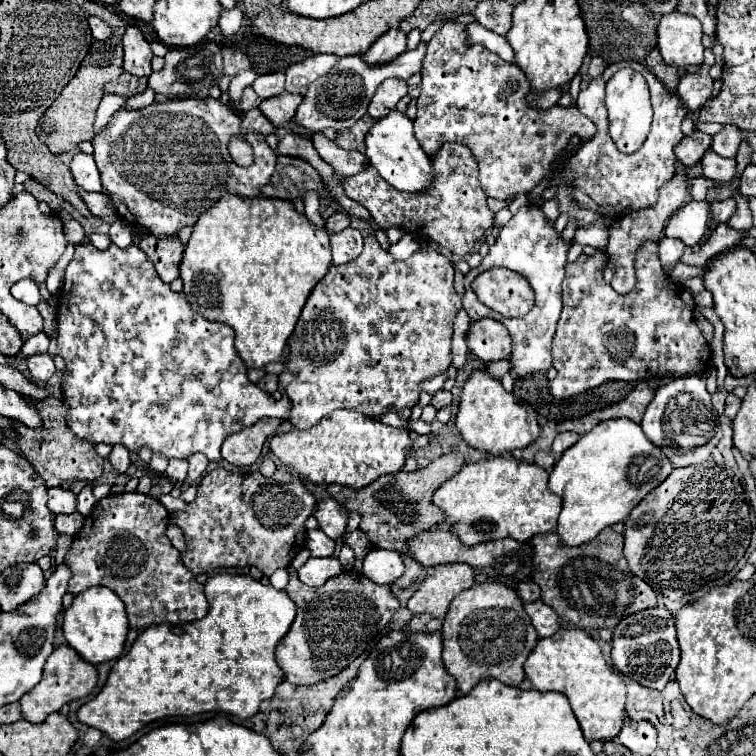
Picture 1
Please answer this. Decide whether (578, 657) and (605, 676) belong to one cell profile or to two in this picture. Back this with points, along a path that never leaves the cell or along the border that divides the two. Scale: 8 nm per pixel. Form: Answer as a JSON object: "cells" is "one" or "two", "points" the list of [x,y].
{"cells":"one","points":[[594,676]]}

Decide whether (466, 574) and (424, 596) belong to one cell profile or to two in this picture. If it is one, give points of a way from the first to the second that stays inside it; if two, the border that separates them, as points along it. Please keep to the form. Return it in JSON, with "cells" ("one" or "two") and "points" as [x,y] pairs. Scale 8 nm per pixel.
{"cells":"one","points":[[443,588]]}

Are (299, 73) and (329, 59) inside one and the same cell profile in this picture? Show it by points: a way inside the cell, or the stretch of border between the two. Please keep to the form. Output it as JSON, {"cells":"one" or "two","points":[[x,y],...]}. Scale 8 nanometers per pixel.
{"cells":"one","points":[[313,65]]}

